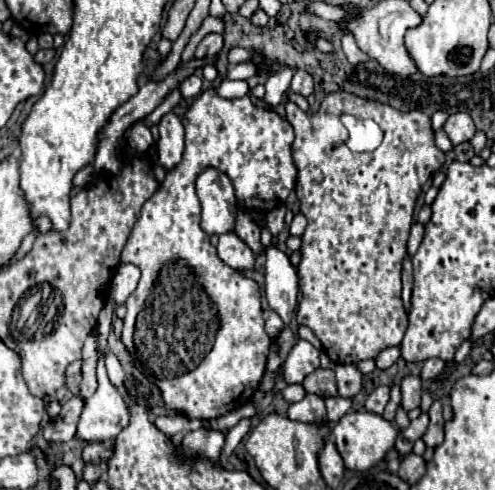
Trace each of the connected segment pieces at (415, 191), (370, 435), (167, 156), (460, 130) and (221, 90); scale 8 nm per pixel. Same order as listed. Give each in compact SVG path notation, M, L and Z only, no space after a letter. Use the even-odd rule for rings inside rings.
M346 91L328 94L316 114L306 114L294 102L286 100L286 118L296 134L292 144L292 156L300 180L296 182L296 194L300 210L308 220L302 234L302 260L298 264L302 290L298 324L304 324L314 332L334 364L358 364L360 360L376 358L384 348L402 342L408 318L400 298L400 274L412 226L412 206L422 192L422 184L444 164L444 152L434 144L432 124L426 114L398 112L388 104L364 100ZM342 114L352 114L356 120L380 122L384 132L382 144L372 152L352 152L348 148L350 132L342 124Z
M366 410L344 414L332 430L336 448L338 448L344 464L346 464L346 468L360 470L360 472L372 468L374 464L378 464L388 454L388 450L394 446L396 434L398 434L398 430L394 428L392 422L384 420L382 416L378 416L374 412L366 412Z
M166 114L160 120L160 140L158 140L158 156L162 168L168 172L182 160L184 152L184 126L176 114Z
M466 112L450 114L446 124L444 124L444 130L446 130L446 134L448 134L448 138L452 140L454 146L458 146L462 142L468 142L476 132L474 122L472 122L470 114L466 114Z
M226 78L216 86L216 92L224 98L240 98L240 96L248 94L248 84L246 82L234 82L234 80Z

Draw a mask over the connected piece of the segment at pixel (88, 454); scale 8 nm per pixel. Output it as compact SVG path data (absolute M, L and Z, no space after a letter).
M94 442L94 444L86 444L82 458L84 462L106 462L112 454L112 446L110 442Z

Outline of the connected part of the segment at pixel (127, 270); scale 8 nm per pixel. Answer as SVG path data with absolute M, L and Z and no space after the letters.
M120 264L112 280L112 294L110 294L112 302L114 304L126 302L126 298L134 292L138 280L140 280L140 268L136 268L134 264Z

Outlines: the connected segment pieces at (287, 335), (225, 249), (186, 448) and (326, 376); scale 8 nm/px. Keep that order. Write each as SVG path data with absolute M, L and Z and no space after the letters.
M286 326L286 330L278 336L278 340L276 340L276 342L278 342L278 346L280 346L280 356L284 358L284 356L290 352L290 348L298 342L298 336L294 336L294 334L290 332L290 328Z
M226 232L218 236L218 256L222 262L236 270L250 270L254 268L254 252L234 234Z
M194 430L190 434L184 436L184 440L180 442L180 452L182 456L204 456L210 460L218 460L218 456L222 454L226 442L226 434L224 432L216 432L216 430Z
M318 368L316 372L308 374L302 380L302 386L304 386L306 392L318 394L320 398L330 398L330 396L336 396L338 394L334 370L322 370L322 368Z

